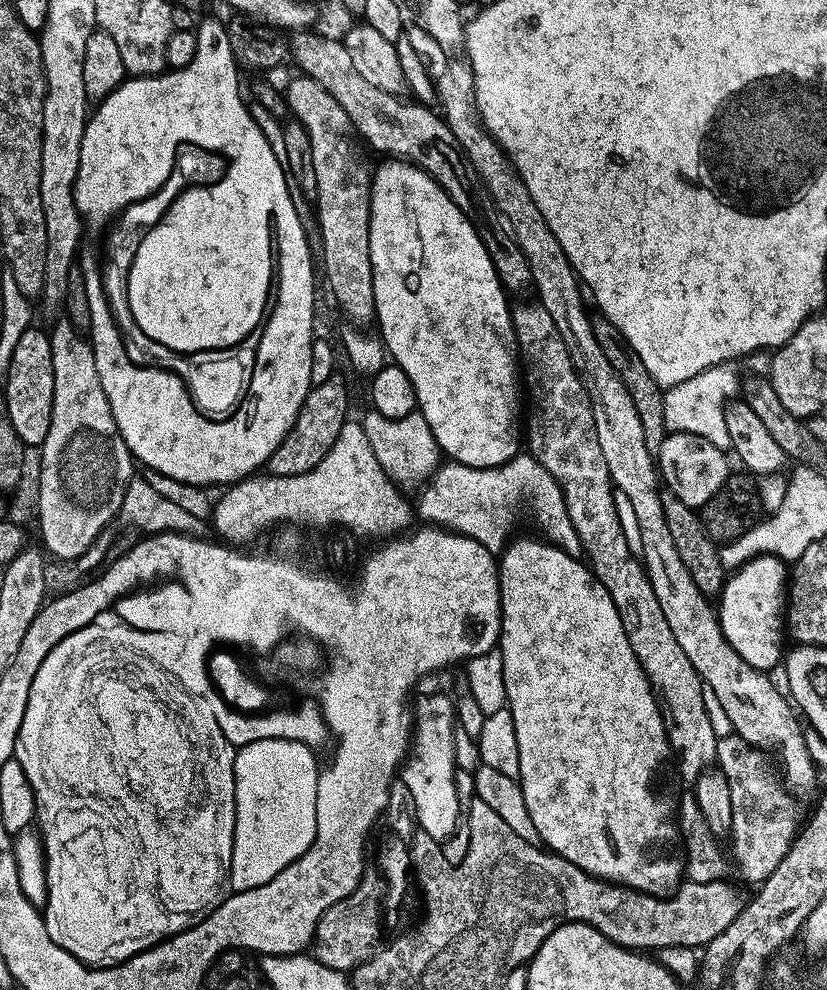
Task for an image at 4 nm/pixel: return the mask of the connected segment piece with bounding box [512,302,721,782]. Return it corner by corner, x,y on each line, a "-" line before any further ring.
539,302
517,303
512,310
512,325
516,331
518,356
522,361
522,376
523,379
524,376
528,379
526,400
527,403
528,400
532,403
532,413
528,416
528,444
532,447
529,448
531,455
535,456
536,461
555,478
564,491
570,522
574,522
574,530
578,530
584,544
587,563
596,573
597,580
602,582
602,586
606,586
610,598
614,598
614,606
618,606
618,614
622,614
622,622
626,626
626,638
630,638
630,646
634,646
634,654
638,654
638,662
642,662
642,670
646,670
648,681
652,683
652,689
656,691
666,713
664,725
668,727
668,745
672,747
678,761
678,772
679,768
681,772
679,775
684,775
689,782
695,782
716,764
716,751
721,742
706,710
705,683
698,670
690,666
690,658
686,658
682,646
678,646
678,638
674,638
674,630
670,630
670,622
666,622
666,614
662,614
658,594
654,594
654,586
647,571
637,553
630,550
624,527
620,525
618,496
614,491
612,475
606,466
606,458
602,455
602,446
598,446
598,430
594,426
592,403
584,383
576,373
570,350
562,334
558,334
558,326
554,326
554,318
546,314

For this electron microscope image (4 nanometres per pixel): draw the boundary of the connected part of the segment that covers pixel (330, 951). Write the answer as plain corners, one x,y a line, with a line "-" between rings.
365,875
363,882
342,902
330,906
316,927
314,958
335,972
351,974
381,951
386,911
386,885
379,875

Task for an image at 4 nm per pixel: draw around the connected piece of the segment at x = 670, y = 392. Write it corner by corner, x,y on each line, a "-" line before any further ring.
731,363
719,364
717,368
706,370
680,386
667,389
664,401
669,433
694,434
705,438
706,442
714,442
714,446
731,449
730,433
726,428
726,410
729,401
735,401
742,392
742,376
732,368
735,367

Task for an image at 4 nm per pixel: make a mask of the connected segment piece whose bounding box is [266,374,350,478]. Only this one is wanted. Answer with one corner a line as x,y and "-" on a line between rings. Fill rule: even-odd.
343,375
331,376
325,384
317,384
306,398
294,426
288,437
278,446
278,450
268,459
266,468
273,476
282,478
294,478
298,474
310,474
318,466
330,450
338,442
338,434
350,422
348,416
348,384
342,378

